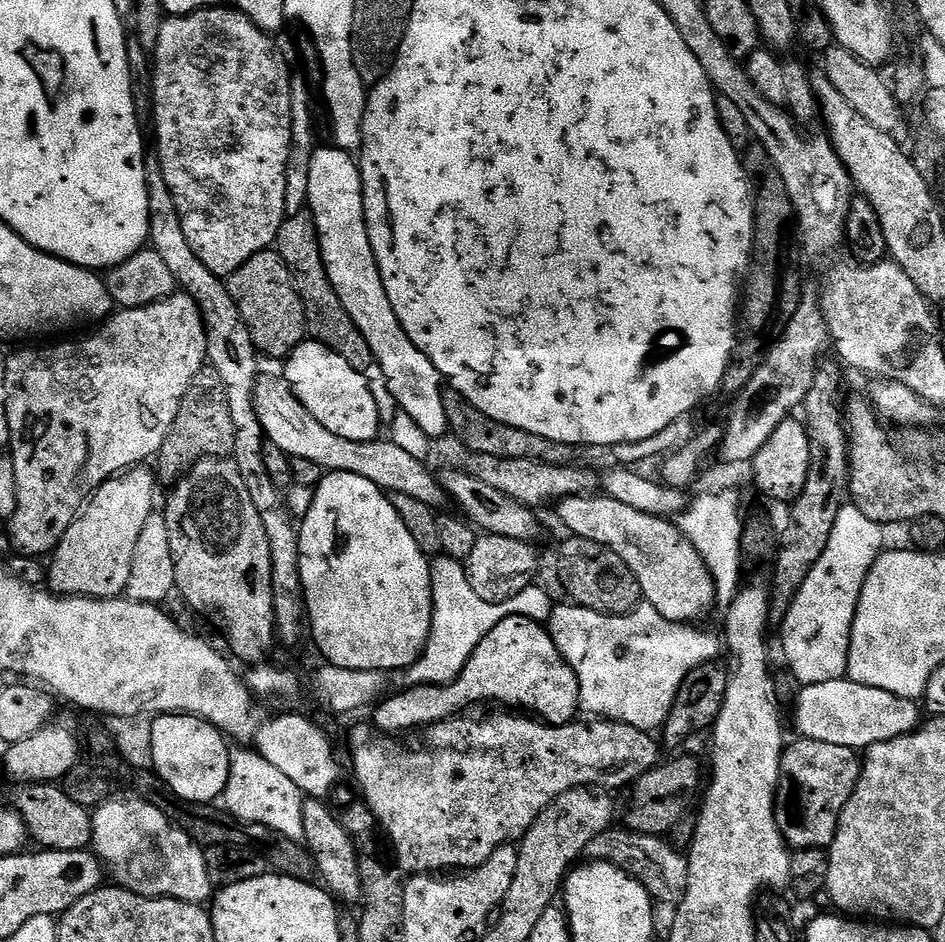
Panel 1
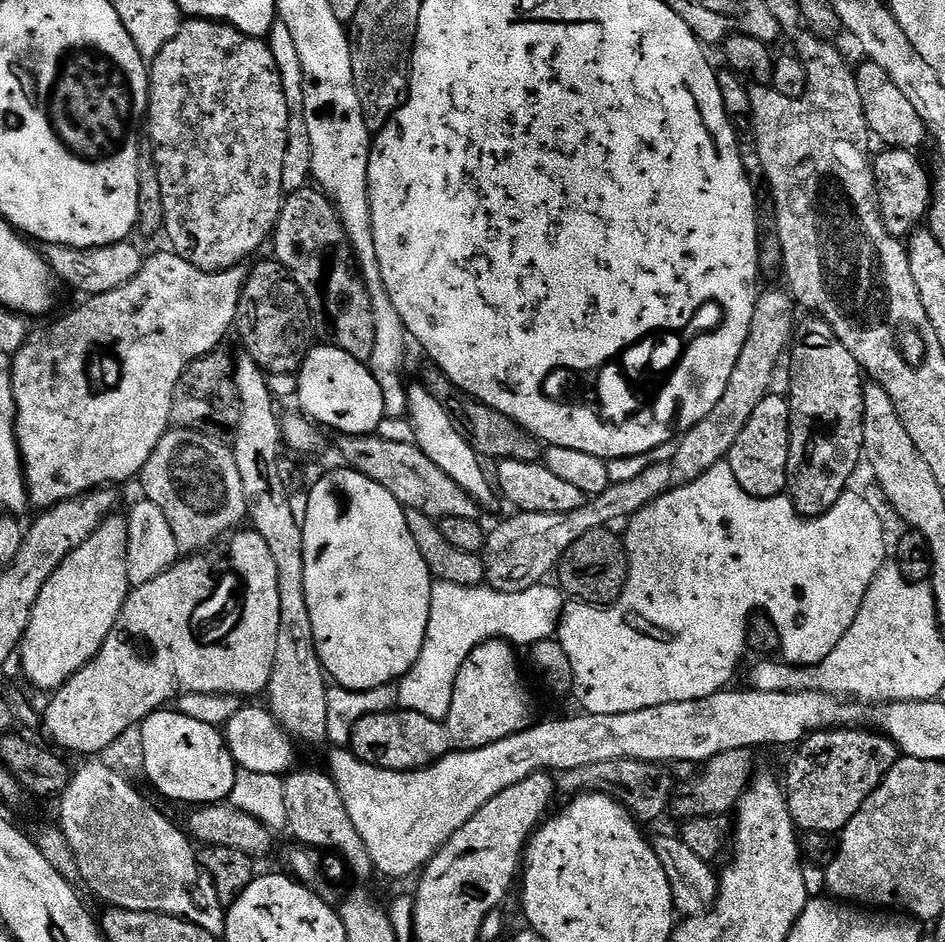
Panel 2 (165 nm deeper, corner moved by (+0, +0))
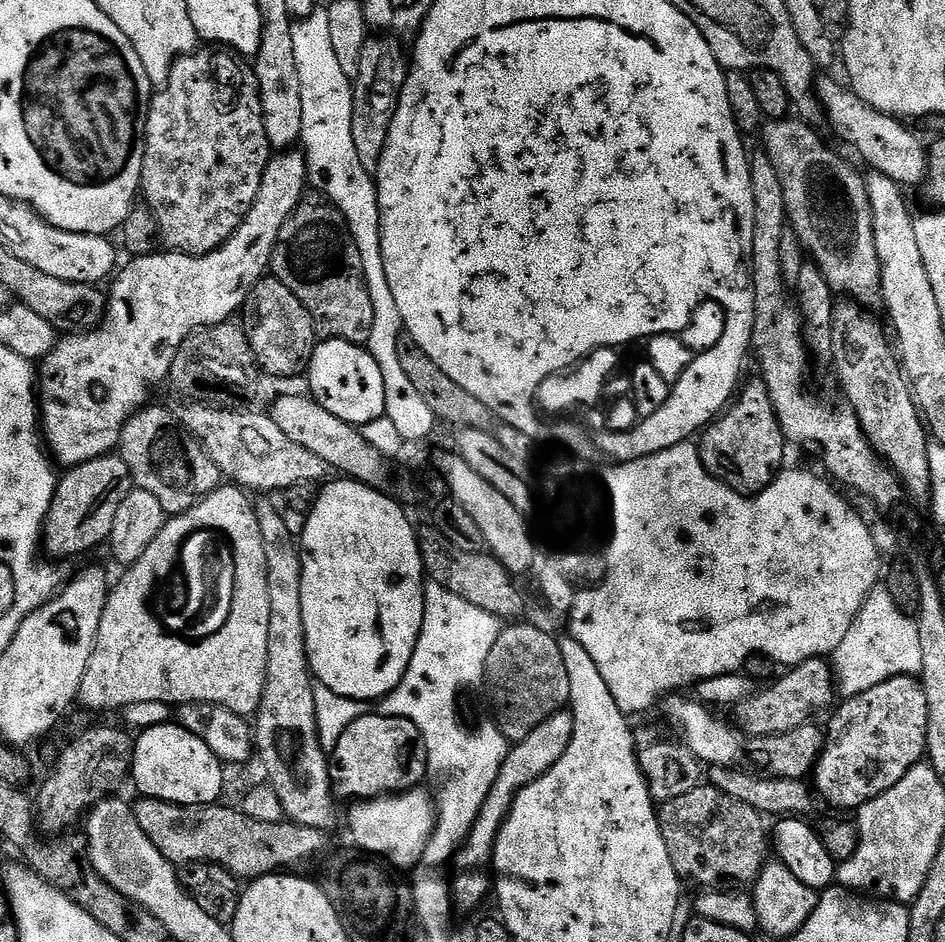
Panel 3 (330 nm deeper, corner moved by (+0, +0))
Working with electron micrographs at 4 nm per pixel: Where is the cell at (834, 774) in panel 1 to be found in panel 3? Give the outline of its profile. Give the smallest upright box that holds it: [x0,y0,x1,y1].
[814,676,928,810]

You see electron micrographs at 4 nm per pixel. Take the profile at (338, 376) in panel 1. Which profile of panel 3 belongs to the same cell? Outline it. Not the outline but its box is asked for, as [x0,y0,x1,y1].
[306,338,386,426]

